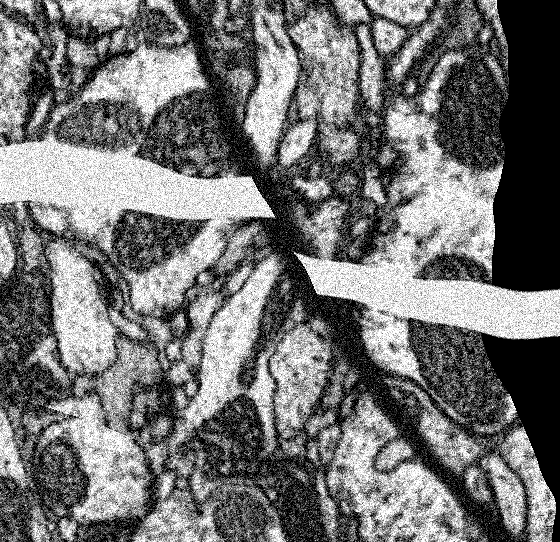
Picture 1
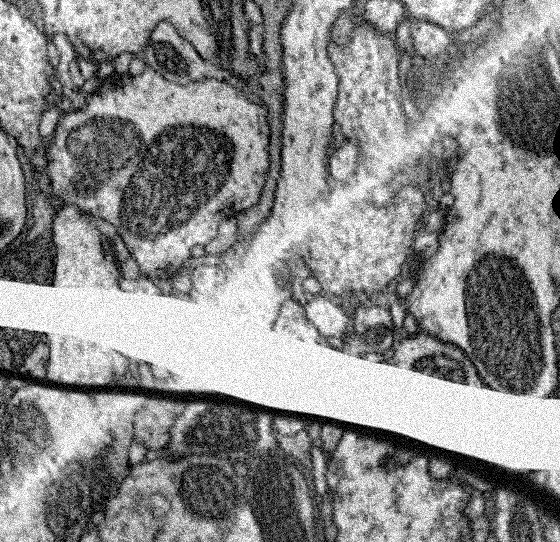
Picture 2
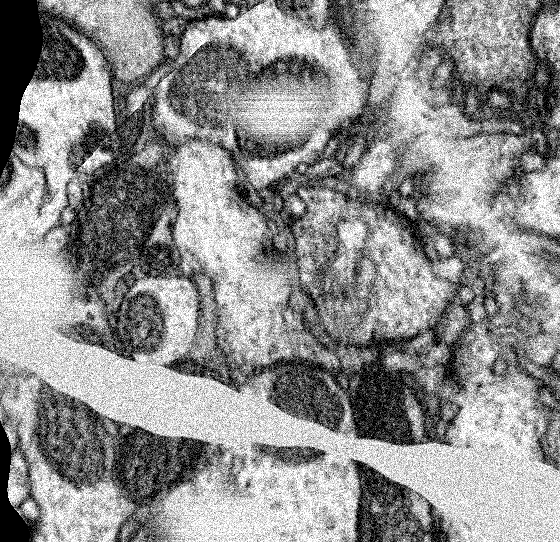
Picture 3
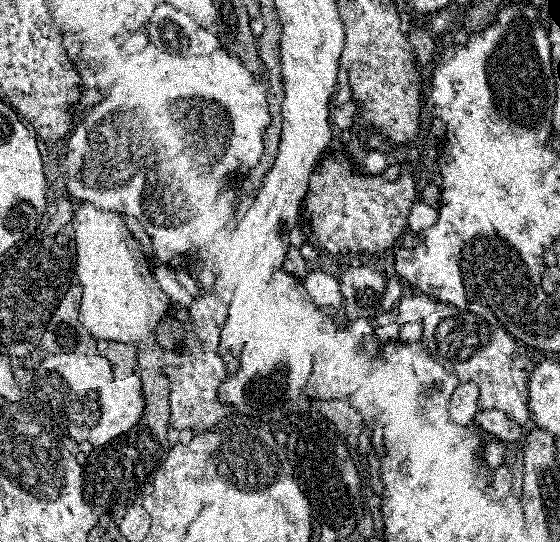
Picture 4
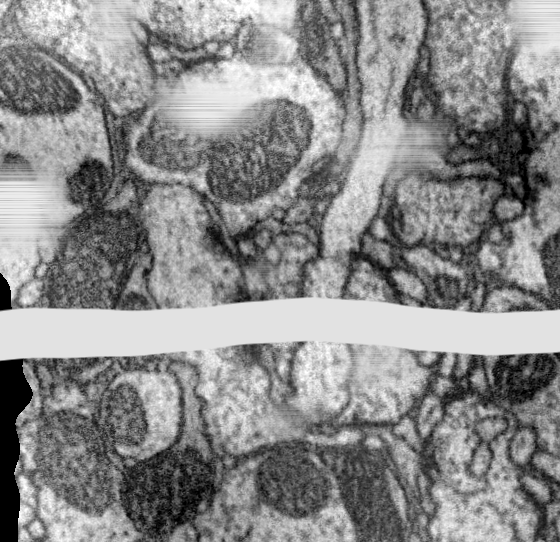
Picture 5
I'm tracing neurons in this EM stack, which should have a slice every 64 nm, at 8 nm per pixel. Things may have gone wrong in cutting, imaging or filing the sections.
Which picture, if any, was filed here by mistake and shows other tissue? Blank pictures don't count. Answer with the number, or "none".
none

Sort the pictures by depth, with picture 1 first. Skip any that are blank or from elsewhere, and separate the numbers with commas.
1, 2, 4, 5, 3

